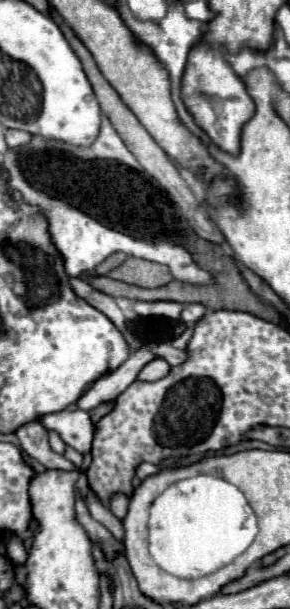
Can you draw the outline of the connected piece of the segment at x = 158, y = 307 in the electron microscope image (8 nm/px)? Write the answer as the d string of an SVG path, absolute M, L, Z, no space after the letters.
M151 301L151 303L137 303L135 305L135 313L139 317L167 317L167 319L179 319L181 311L185 309L185 305L177 303L177 301Z

